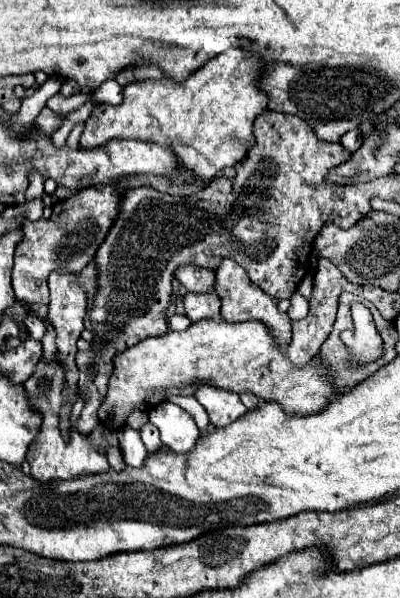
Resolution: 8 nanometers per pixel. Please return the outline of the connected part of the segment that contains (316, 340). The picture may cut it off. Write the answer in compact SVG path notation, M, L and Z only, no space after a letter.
M320 259L318 261L318 269L314 275L314 291L312 291L312 303L310 303L310 311L304 319L300 321L292 321L292 341L286 349L286 355L290 359L292 365L296 367L304 367L308 361L312 361L320 349L320 345L326 341L326 337L332 331L334 319L336 319L336 305L338 305L338 295L342 291L358 291L360 287L348 283L348 279L344 279L344 275L340 275L338 267L332 265L328 259Z

